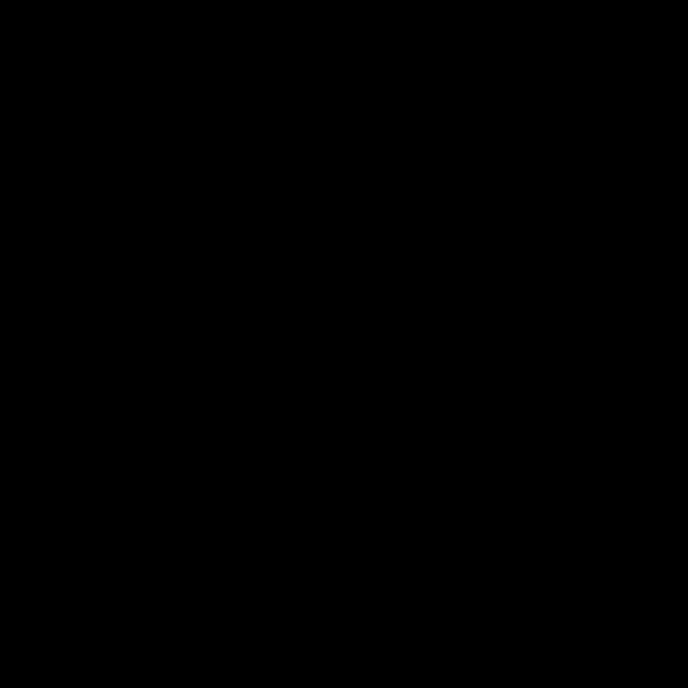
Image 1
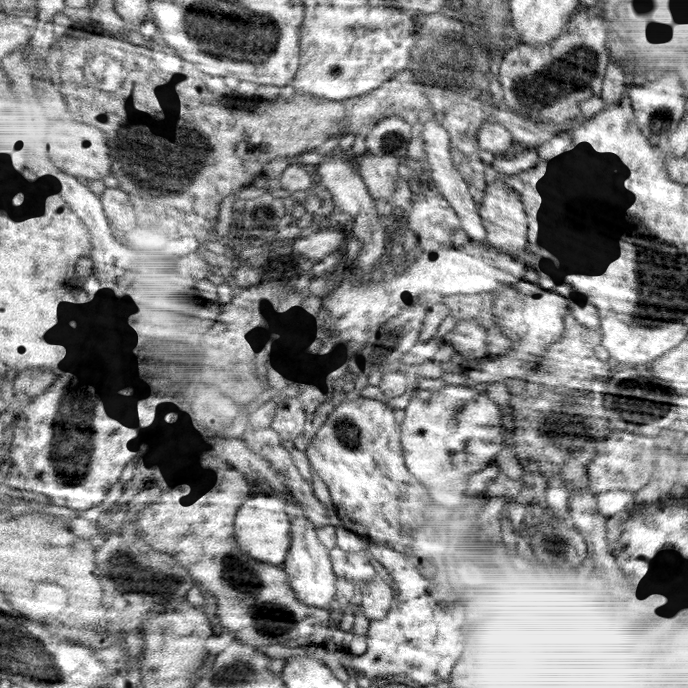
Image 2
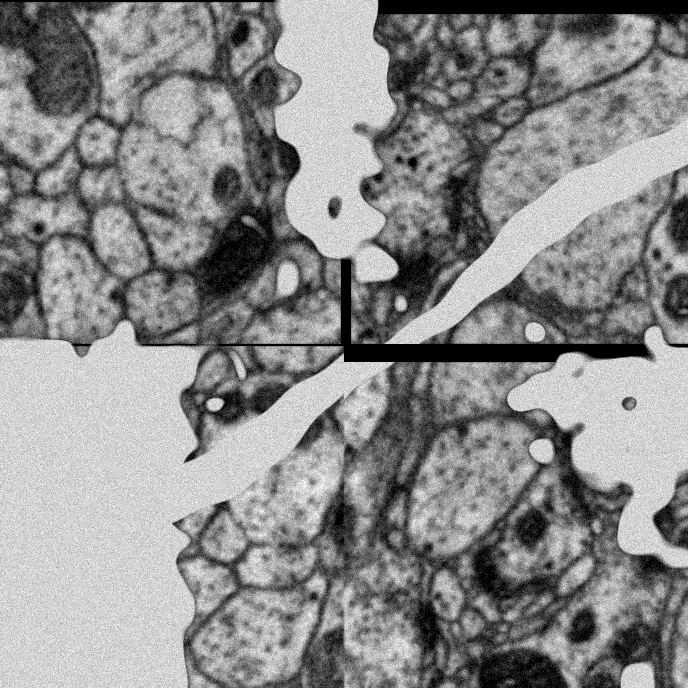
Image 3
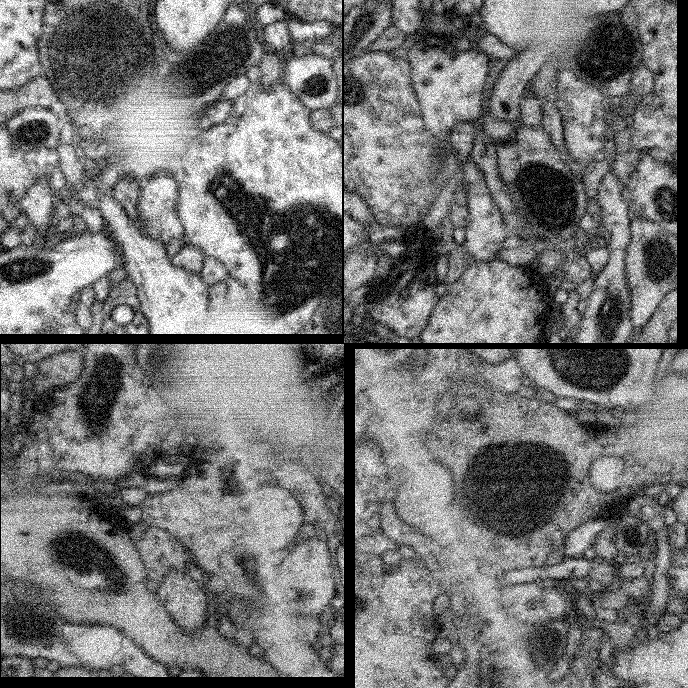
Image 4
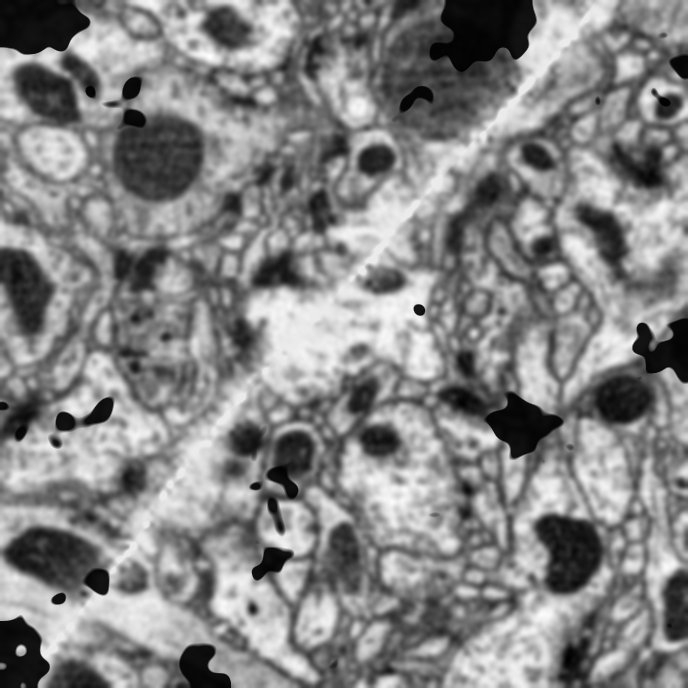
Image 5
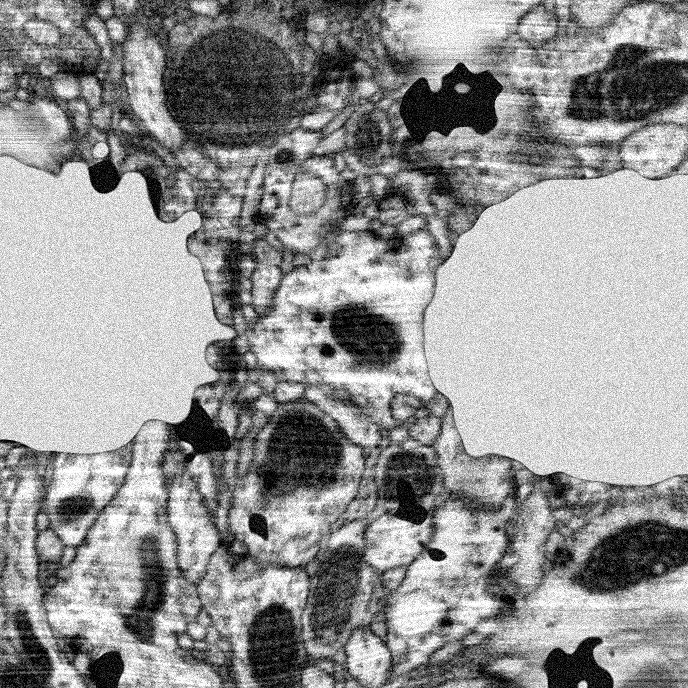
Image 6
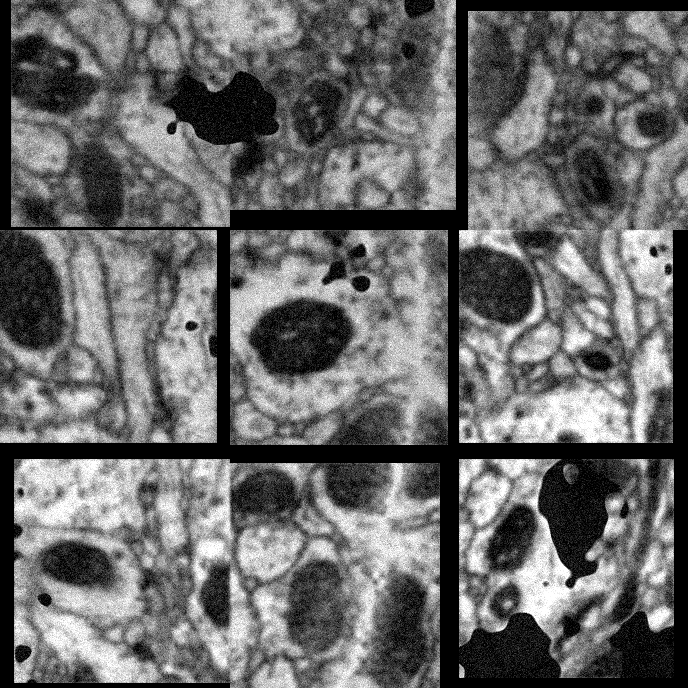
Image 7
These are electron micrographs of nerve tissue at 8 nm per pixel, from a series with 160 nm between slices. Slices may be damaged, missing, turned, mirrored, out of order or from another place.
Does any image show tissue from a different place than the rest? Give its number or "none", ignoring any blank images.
3

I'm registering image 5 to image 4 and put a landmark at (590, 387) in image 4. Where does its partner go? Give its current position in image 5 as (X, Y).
(234, 56)

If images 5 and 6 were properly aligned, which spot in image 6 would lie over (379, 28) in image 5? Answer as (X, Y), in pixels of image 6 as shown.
(298, 40)

